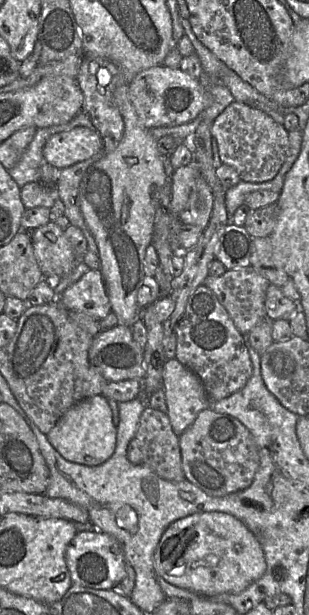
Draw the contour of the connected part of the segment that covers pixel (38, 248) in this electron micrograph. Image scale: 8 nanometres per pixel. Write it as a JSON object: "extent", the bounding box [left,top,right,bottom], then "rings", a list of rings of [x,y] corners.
{"extent":[27,221,77,282],"rings":[[[50,221],[27,230],[27,234],[31,237],[34,255],[44,279],[54,282],[72,272],[77,261],[64,229]]]}

